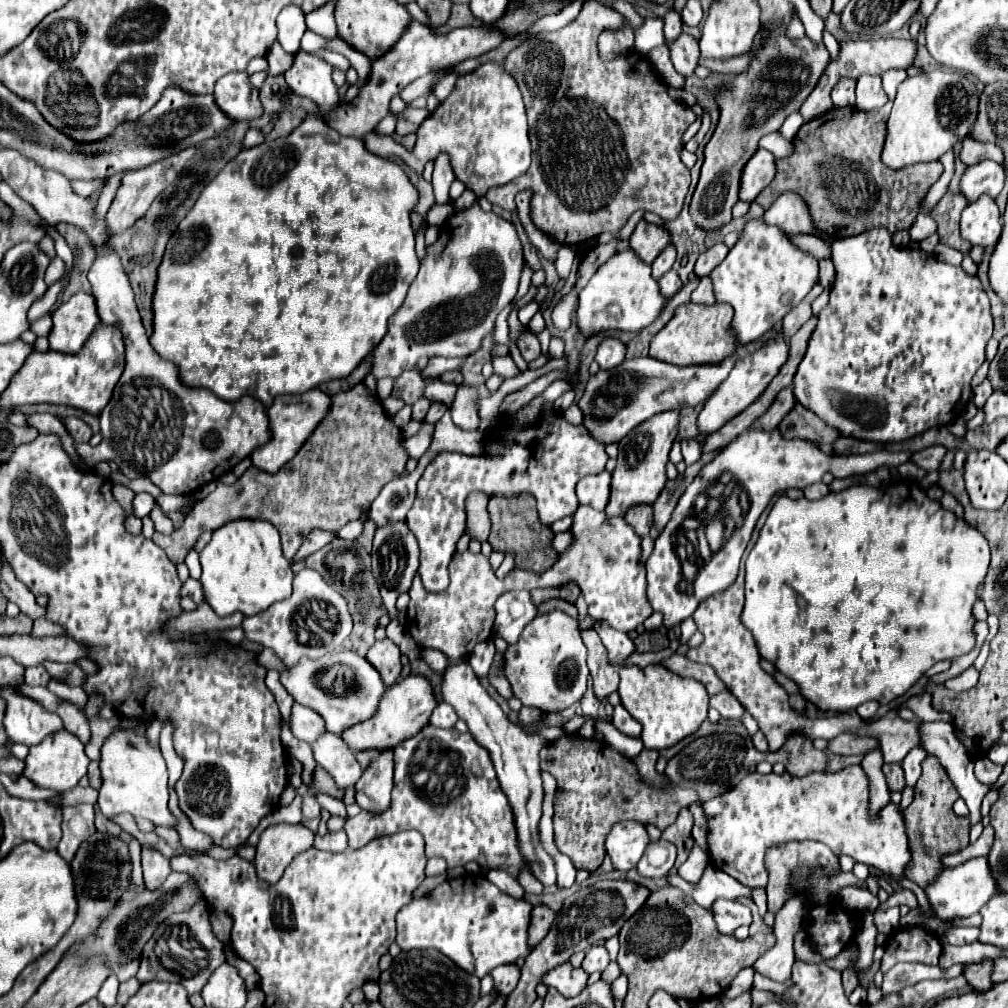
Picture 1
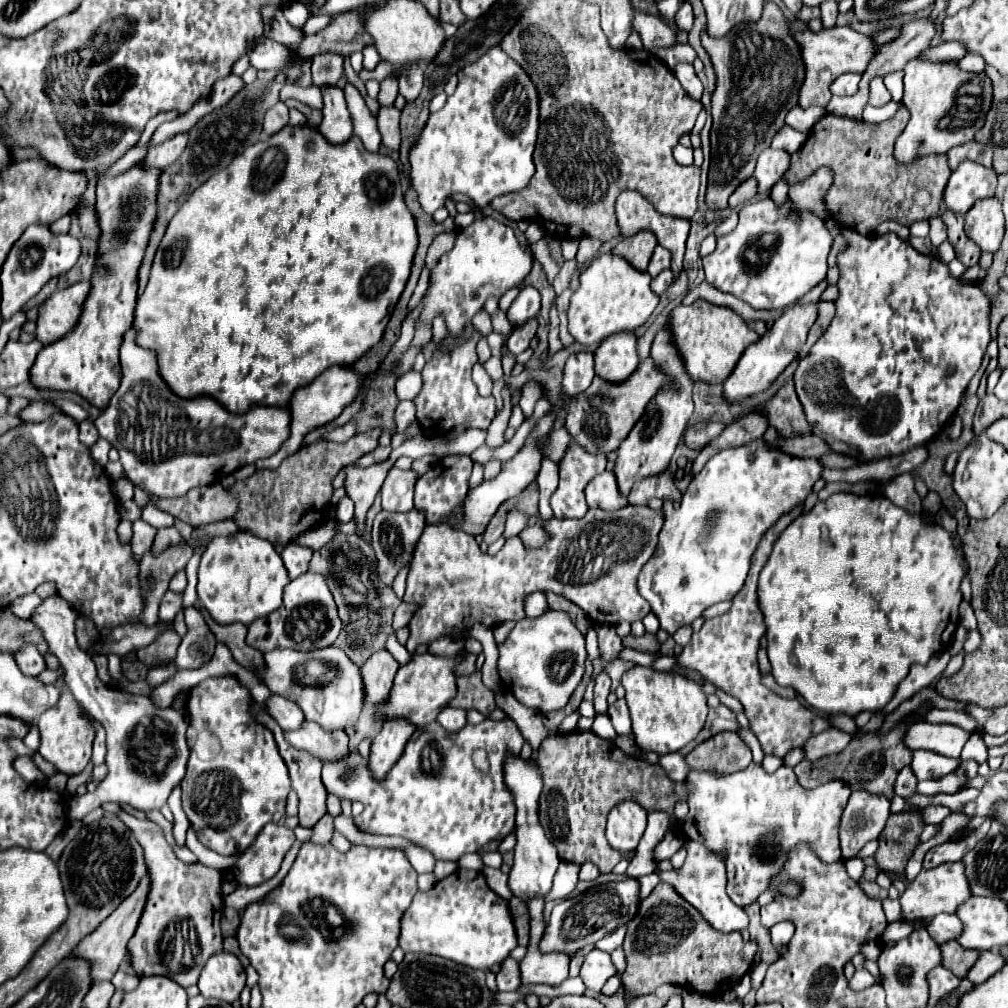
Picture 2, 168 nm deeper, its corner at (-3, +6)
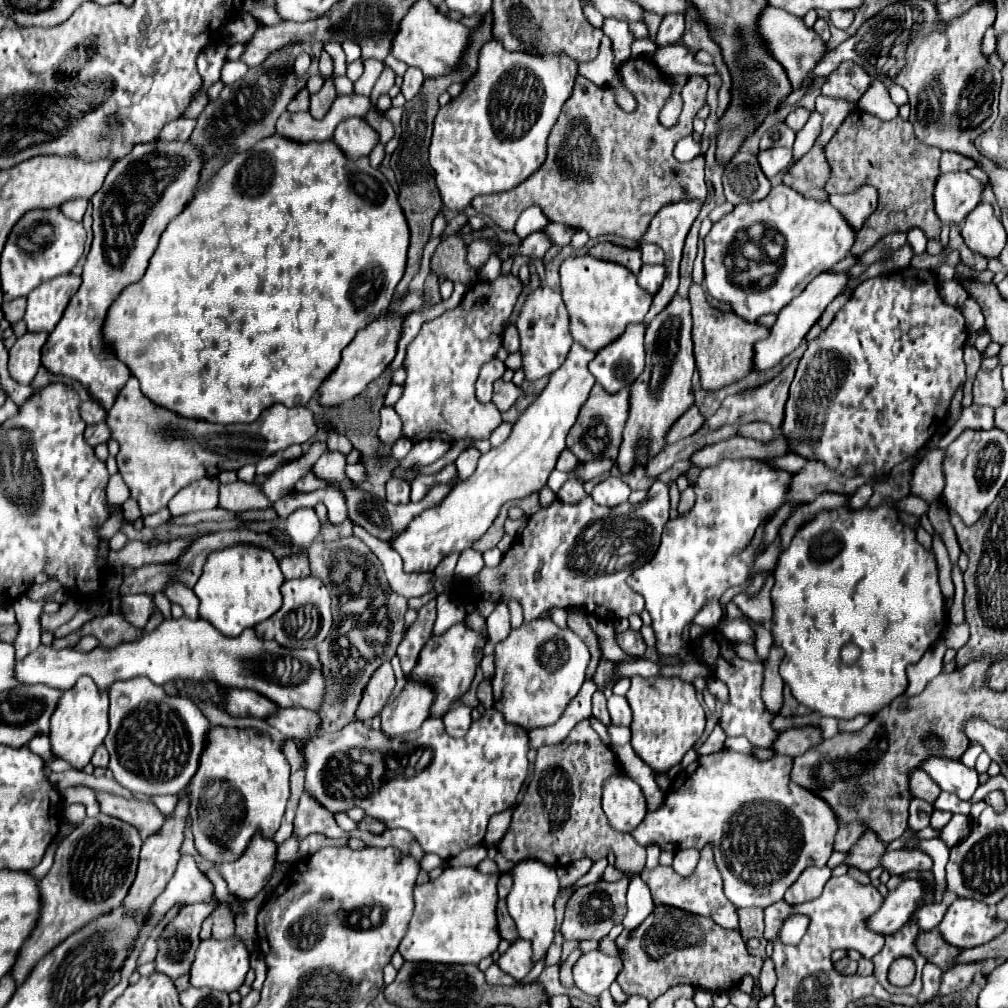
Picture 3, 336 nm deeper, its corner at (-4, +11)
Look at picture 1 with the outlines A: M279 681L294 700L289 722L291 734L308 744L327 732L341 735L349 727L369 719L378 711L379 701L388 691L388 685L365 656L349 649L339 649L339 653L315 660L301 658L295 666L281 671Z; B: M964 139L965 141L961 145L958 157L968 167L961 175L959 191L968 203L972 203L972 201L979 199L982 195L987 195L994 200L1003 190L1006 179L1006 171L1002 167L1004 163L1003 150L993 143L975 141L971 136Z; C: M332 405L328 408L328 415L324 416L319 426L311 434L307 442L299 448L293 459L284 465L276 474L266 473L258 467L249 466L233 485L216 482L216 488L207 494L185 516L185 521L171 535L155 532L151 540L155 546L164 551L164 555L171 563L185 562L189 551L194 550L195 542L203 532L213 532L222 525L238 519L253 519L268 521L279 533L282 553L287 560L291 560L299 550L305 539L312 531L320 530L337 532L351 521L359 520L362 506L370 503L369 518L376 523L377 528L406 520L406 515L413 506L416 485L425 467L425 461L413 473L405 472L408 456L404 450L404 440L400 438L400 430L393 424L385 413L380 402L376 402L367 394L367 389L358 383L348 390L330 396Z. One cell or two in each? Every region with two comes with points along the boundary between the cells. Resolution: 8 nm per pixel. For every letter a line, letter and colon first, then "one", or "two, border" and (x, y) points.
A: two, border (294, 703), (299, 702), (312, 708), (323, 719), (327, 731)
B: two, border (1001, 164), (994, 160), (984, 159), (975, 164), (967, 165)
C: two, border (399, 476), (389, 480), (370, 503)

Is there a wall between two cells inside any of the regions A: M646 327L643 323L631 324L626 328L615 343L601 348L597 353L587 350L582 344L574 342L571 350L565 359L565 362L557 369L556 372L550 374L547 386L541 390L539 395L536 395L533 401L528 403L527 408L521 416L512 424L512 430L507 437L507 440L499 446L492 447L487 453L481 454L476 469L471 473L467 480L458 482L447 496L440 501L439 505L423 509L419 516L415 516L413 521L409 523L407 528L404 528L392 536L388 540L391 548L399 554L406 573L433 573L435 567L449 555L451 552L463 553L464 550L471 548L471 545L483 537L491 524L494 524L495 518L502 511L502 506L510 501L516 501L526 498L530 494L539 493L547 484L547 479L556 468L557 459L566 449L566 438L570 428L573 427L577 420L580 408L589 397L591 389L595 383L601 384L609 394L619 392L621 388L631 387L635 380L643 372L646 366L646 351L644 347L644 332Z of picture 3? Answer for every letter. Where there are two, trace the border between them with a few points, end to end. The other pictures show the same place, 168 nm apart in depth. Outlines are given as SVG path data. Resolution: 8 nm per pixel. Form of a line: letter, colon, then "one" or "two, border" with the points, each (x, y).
A: two, border (596, 353), (587, 365), (587, 369), (596, 382)

